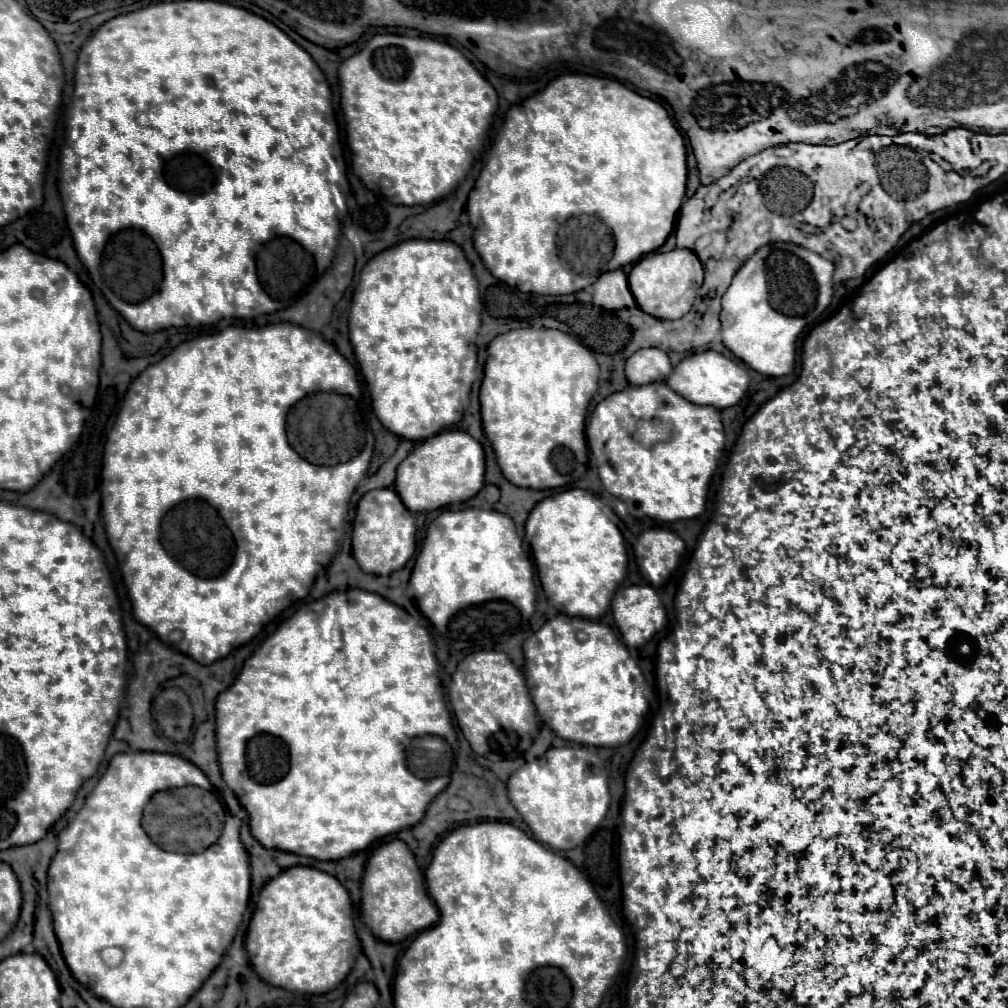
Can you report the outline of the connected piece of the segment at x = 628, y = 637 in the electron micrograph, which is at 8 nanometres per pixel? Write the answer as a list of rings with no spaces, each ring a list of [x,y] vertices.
[[[629,586],[617,590],[611,610],[627,648],[647,644],[667,626],[663,602],[651,586]]]

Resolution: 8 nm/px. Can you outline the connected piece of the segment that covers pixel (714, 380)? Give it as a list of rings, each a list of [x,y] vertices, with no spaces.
[[[705,350],[699,354],[687,356],[667,378],[667,386],[679,392],[685,400],[691,400],[693,404],[709,404],[719,410],[735,406],[747,392],[749,382],[749,374],[739,362],[725,358],[715,350]]]

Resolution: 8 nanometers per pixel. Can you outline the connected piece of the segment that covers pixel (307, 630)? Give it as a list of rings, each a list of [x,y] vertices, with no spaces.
[[[357,588],[333,592],[323,596],[321,600],[303,604],[289,620],[283,621],[262,641],[255,654],[245,662],[237,682],[219,694],[215,704],[215,732],[221,774],[225,784],[235,792],[241,806],[249,814],[251,834],[265,848],[293,852],[317,860],[341,860],[365,850],[377,838],[397,834],[405,828],[419,824],[425,816],[427,806],[449,784],[453,770],[451,764],[455,758],[453,744],[457,740],[457,734],[453,730],[451,716],[445,706],[441,685],[437,678],[437,660],[431,650],[431,636],[405,608],[383,600],[383,596],[379,594]]]

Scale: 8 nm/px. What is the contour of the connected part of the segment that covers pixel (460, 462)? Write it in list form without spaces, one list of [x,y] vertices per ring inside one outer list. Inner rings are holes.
[[[447,430],[421,442],[397,466],[395,490],[409,512],[437,510],[447,504],[459,504],[473,498],[483,488],[485,456],[481,444],[463,430]]]

